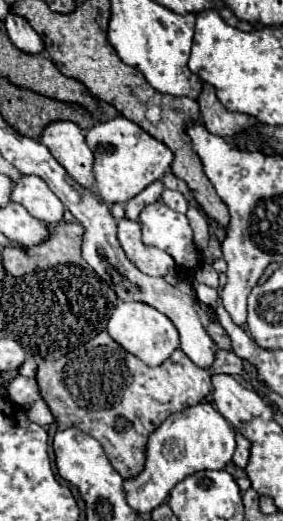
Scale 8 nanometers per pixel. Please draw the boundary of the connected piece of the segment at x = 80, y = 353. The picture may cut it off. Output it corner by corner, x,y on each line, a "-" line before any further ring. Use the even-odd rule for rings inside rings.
104,330
62,358
44,360
42,366
38,364
36,382
58,428
78,426
94,436
102,444
110,464
118,468
116,472
124,480
130,480
144,470
144,452
150,432
170,414
196,406
210,396
210,374
226,372
236,376
242,370
244,360
232,350
218,350
214,370
198,370
182,350
176,350
162,366
150,368
116,344

